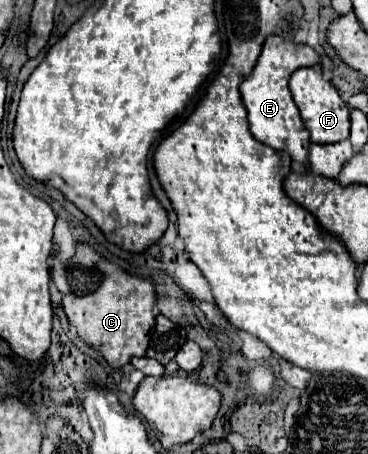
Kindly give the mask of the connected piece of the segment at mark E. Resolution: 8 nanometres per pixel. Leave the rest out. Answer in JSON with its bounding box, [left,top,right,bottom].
[240,36,320,164]

